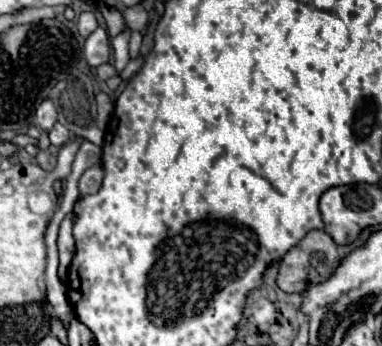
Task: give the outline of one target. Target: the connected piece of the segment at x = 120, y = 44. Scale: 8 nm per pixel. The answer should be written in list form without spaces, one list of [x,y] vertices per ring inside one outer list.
[[[125,29],[119,33],[119,37],[111,39],[111,47],[113,47],[113,55],[115,55],[115,69],[123,71],[125,65],[129,63],[129,37],[131,31]]]

